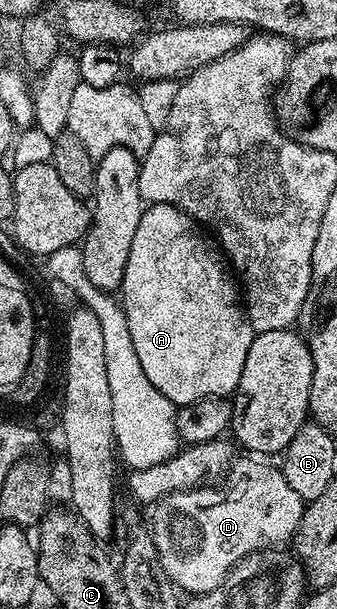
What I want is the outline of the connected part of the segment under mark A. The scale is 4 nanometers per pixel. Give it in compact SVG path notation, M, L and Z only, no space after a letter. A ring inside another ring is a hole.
M154 203L145 206L142 221L138 221L138 229L134 232L134 245L130 245L130 257L126 261L124 286L122 288L122 306L126 313L126 321L130 325L130 338L134 340L134 353L138 353L138 361L142 365L142 373L150 377L150 385L177 405L187 405L208 399L212 396L228 397L233 394L242 377L242 365L246 365L246 353L250 349L254 332L242 306L242 291L226 262L226 256L218 246L217 240L192 216L180 210L174 203Z

